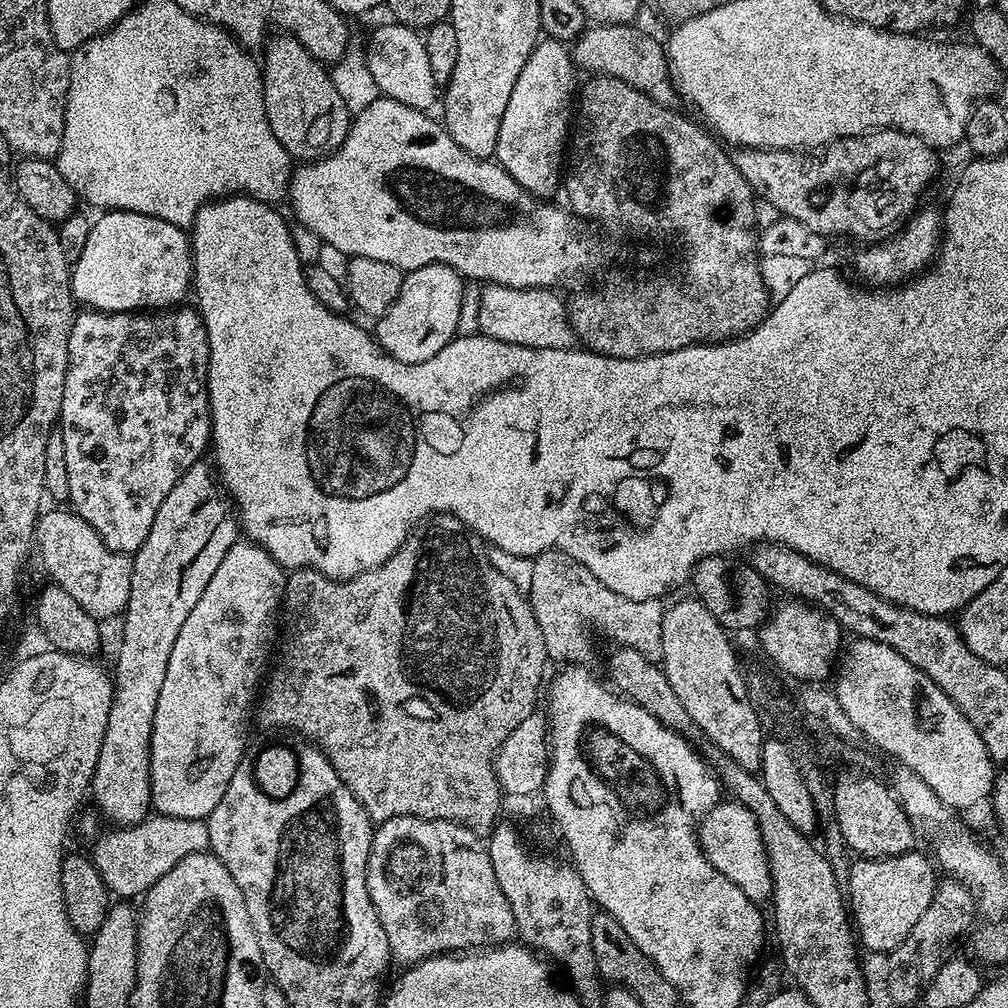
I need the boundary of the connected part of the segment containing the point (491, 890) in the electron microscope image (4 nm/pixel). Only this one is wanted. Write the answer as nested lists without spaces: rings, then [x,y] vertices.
[[[403,816],[383,821],[372,833],[372,845],[368,855],[368,869],[366,870],[366,886],[370,898],[374,902],[374,910],[382,922],[382,930],[386,930],[386,942],[392,952],[392,960],[400,966],[411,966],[428,959],[429,956],[456,954],[461,950],[483,950],[489,946],[507,944],[516,936],[514,910],[510,910],[510,902],[506,902],[506,894],[502,894],[502,886],[498,886],[498,878],[494,878],[494,866],[490,866],[490,854],[485,841],[474,835],[470,829],[461,824],[446,822],[445,820],[427,820]]]

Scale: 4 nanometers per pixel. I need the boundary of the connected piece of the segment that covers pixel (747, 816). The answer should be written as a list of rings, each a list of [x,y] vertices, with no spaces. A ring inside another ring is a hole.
[[[721,802],[715,804],[709,812],[704,815],[704,819],[698,825],[698,839],[700,841],[700,849],[704,851],[705,858],[710,862],[710,866],[714,866],[714,870],[718,870],[722,874],[726,874],[726,878],[730,878],[730,882],[734,882],[738,886],[738,890],[742,890],[742,894],[746,894],[746,898],[753,900],[756,905],[760,906],[772,899],[772,880],[771,870],[768,867],[767,852],[763,846],[762,834],[759,833],[758,822],[747,808],[737,802]]]

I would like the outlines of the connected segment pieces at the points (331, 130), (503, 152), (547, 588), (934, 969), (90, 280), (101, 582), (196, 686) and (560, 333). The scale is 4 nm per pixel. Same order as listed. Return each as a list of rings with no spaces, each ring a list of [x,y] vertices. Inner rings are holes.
[[[287,34],[273,35],[263,52],[264,105],[274,138],[282,142],[289,156],[300,162],[311,162],[335,152],[346,138],[350,115],[334,88],[329,69],[314,59],[302,42]]]
[[[544,38],[537,43],[536,49],[526,58],[526,66],[522,66],[522,74],[518,74],[518,82],[514,82],[514,90],[510,94],[510,103],[506,106],[506,114],[502,114],[502,126],[498,130],[495,161],[500,164],[530,195],[537,198],[552,198],[558,192],[562,180],[562,161],[565,159],[566,145],[570,140],[570,125],[574,120],[574,97],[578,92],[578,69],[572,62],[571,51],[561,41]]]
[[[556,548],[543,552],[535,559],[533,599],[548,647],[554,654],[553,661],[572,662],[587,654],[588,636],[584,633],[584,624],[593,624],[598,631],[616,640],[612,642],[625,648],[645,654],[655,653],[659,649],[665,610],[660,600],[622,598],[622,594],[614,594],[610,586],[602,586],[602,582],[598,582],[598,578],[594,578],[594,574],[590,574],[582,562],[561,554]]]
[[[944,878],[937,883],[934,890],[934,898],[930,898],[930,906],[922,918],[902,938],[902,942],[892,952],[887,953],[888,960],[888,996],[896,1004],[912,1004],[923,997],[930,982],[938,974],[940,965],[946,959],[944,951],[948,943],[955,936],[960,936],[964,931],[973,927],[972,919],[978,916],[978,901],[973,889],[967,888],[962,881],[951,878]],[[972,924],[972,925],[971,925]]]
[[[104,210],[92,224],[92,229],[88,232],[88,237],[84,240],[84,245],[80,248],[80,257],[75,257],[74,263],[70,268],[70,283],[72,286],[72,299],[77,305],[83,306],[88,310],[97,312],[134,312],[137,310],[168,310],[173,306],[179,305],[184,295],[189,295],[190,285],[194,280],[194,257],[190,236],[187,231],[170,222],[162,222],[162,218],[154,218],[150,214],[138,214],[137,212],[117,212],[115,210]]]
[[[56,506],[53,512],[41,511],[36,518],[34,548],[40,551],[40,560],[49,572],[51,583],[57,584],[86,614],[98,622],[105,622],[111,616],[119,617],[130,598],[132,556],[110,550],[102,538],[75,511],[63,512]]]
[[[237,542],[230,546],[226,558],[222,558],[218,570],[214,570],[214,578],[210,578],[210,582],[198,599],[198,604],[194,606],[194,610],[191,610],[190,616],[183,623],[182,630],[179,631],[178,638],[175,639],[174,648],[170,651],[166,678],[163,679],[162,690],[158,693],[157,710],[154,712],[150,778],[152,779],[152,808],[159,815],[184,819],[203,820],[207,818],[214,810],[214,806],[218,806],[218,802],[222,802],[222,794],[226,794],[226,786],[230,786],[230,778],[234,778],[234,774],[242,767],[242,761],[245,759],[245,757],[243,758],[244,731],[248,728],[250,709],[257,699],[262,677],[270,664],[270,653],[273,651],[274,641],[278,636],[278,617],[282,607],[282,589],[285,583],[285,569],[281,568],[280,564],[262,546],[251,542]]]
[[[488,284],[480,297],[480,322],[492,324],[490,335],[511,344],[525,344],[531,348],[571,348],[574,344],[572,327],[568,321],[565,301],[555,296],[552,288],[511,288]]]

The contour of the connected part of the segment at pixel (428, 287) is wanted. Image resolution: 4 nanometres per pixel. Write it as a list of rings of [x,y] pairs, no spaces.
[[[427,264],[418,270],[407,273],[402,282],[402,290],[398,290],[398,298],[375,321],[374,339],[380,349],[390,354],[398,362],[417,364],[426,362],[426,358],[434,358],[442,346],[456,339],[458,335],[458,314],[462,310],[462,302],[466,284],[459,272],[449,264]]]

